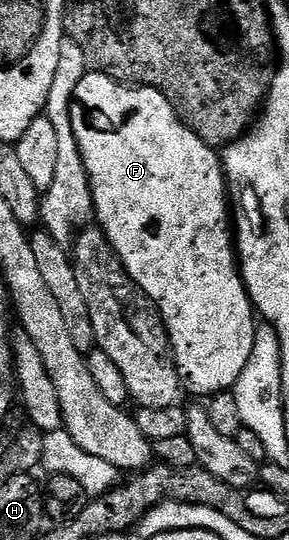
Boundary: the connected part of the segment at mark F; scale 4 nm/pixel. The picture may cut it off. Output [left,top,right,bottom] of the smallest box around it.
[71,71,259,398]

